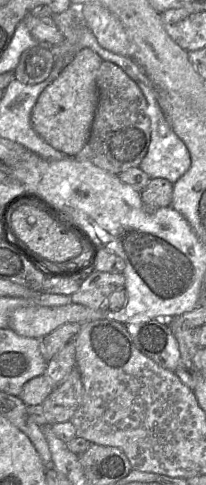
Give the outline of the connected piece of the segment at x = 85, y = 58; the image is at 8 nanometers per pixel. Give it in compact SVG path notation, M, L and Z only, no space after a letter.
M83 48L58 78L44 89L33 107L33 129L53 148L68 156L76 156L90 138L99 101L97 75L102 62L103 59L92 49Z

